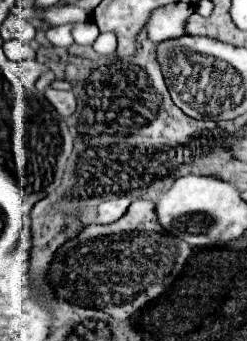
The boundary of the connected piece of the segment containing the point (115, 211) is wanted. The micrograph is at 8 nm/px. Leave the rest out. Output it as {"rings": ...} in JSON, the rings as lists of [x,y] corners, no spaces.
{"rings":[[[119,195],[119,197],[111,199],[111,201],[101,203],[97,207],[97,223],[103,223],[105,225],[105,223],[117,221],[127,211],[129,205],[131,205],[131,199],[127,195]]]}

